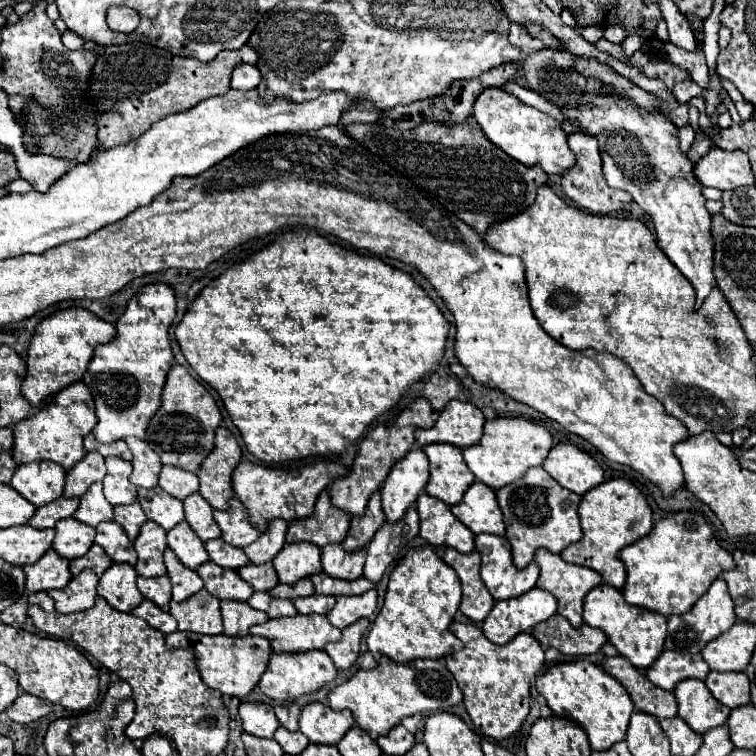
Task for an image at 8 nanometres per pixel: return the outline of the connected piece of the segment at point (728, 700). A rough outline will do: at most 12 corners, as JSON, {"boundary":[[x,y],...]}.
{"boundary":[[710,672],[706,686],[728,708],[750,702],[744,672]]}

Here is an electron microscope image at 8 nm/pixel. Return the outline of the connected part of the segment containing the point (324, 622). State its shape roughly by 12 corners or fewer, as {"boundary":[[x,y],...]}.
{"boundary":[[326,616],[276,618],[250,628],[274,654],[338,642]]}

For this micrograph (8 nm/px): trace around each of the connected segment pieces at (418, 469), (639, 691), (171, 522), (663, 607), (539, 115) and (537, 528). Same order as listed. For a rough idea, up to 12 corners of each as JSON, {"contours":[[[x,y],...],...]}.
{"contours":[[[418,446],[394,464],[380,490],[396,524],[424,492],[430,464]],[[622,656],[604,670],[628,690],[640,712],[658,720],[676,716],[674,694],[648,682]],[[160,486],[138,488],[148,520],[172,530],[184,506]],[[698,512],[620,550],[624,600],[686,614],[734,568]],[[500,88],[472,114],[492,144],[562,174],[576,162],[560,122]],[[544,468],[498,492],[512,560],[582,538],[580,496]]]}

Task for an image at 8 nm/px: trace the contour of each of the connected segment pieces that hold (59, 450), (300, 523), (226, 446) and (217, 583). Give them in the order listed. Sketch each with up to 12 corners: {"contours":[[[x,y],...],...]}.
{"contours":[[[82,382],[14,426],[14,460],[70,470],[98,418]],[[324,490],[314,514],[288,526],[286,544],[342,544],[350,516]],[[228,428],[198,470],[200,494],[224,510],[242,448]],[[210,560],[196,572],[218,600],[246,602],[254,592],[236,570]]]}

